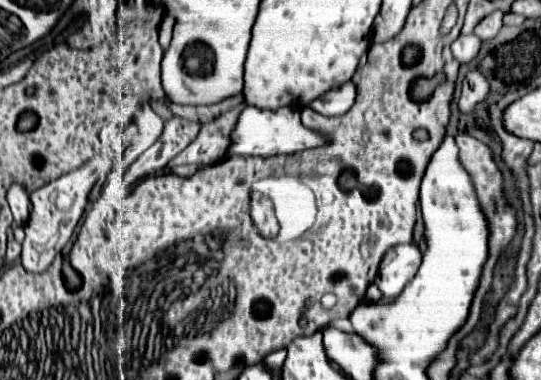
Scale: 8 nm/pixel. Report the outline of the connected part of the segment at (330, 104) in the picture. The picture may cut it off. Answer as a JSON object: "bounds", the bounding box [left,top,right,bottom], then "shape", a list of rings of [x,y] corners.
{"bounds":[307,83,355,115],"shape":[[[343,83],[339,87],[333,87],[323,97],[313,99],[307,107],[321,115],[343,115],[351,109],[353,103],[355,103],[355,85]]]}

